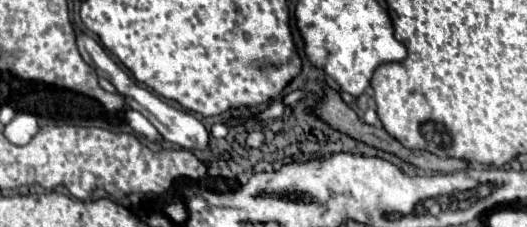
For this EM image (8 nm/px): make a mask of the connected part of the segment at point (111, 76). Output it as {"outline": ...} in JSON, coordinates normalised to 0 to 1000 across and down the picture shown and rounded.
{"outline":[[[150,154],[150,163],[146,163],[146,198],[150,198],[154,251],[184,313],[184,330],[188,330],[188,339],[199,339],[199,348],[237,427],[237,454],[241,454],[249,480],[271,498],[271,507],[287,533],[287,551],[302,577],[302,595],[306,595],[313,621],[332,630],[332,639],[351,648],[351,656],[370,656],[370,648],[374,648],[374,656],[389,656],[389,648],[397,639],[397,586],[393,586],[393,568],[389,568],[366,507],[359,507],[359,498],[351,498],[351,489],[343,489],[343,480],[332,480],[332,471],[309,454],[309,445],[298,436],[290,410],[283,410],[275,383],[268,383],[260,357],[252,357],[252,348],[192,216],[188,189],[180,189],[180,181],[176,181],[173,163],[165,163],[165,154]]]}

